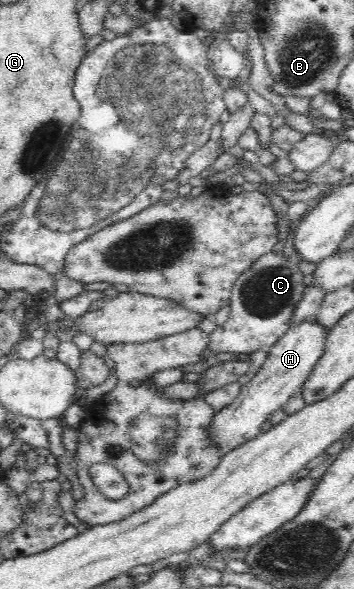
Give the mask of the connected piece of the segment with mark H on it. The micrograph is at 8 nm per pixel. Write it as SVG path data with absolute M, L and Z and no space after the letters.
M315 316L292 325L282 338L269 348L268 356L259 371L245 385L241 385L241 391L236 400L214 413L210 423L210 443L220 450L239 448L251 439L261 434L262 424L268 420L272 412L276 412L288 402L292 394L300 392L304 381L309 377L314 365L318 362L325 349L327 332L330 328L324 328L317 323Z

